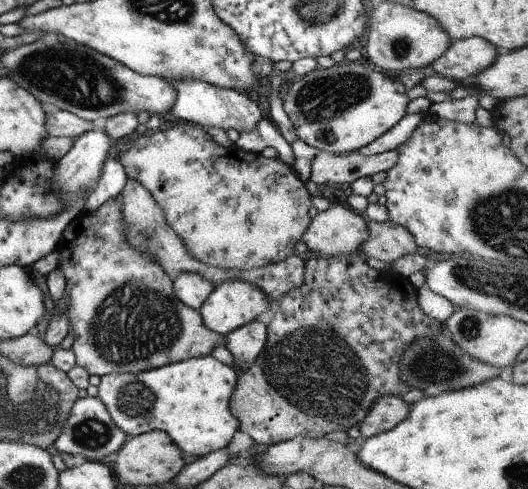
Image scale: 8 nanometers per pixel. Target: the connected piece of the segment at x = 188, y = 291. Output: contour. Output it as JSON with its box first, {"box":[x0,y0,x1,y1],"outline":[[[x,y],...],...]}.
{"box":[173,272,216,310],"outline":[[[180,272],[173,280],[173,290],[182,303],[199,310],[216,287],[198,272]]]}

